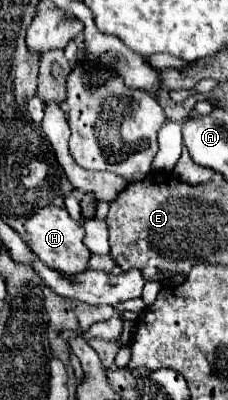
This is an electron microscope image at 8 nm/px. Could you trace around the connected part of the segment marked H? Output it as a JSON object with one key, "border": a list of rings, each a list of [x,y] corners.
{"border":[[[48,204],[44,208],[40,208],[36,214],[28,216],[26,224],[26,234],[24,234],[24,242],[26,246],[50,268],[72,276],[78,272],[84,272],[88,268],[88,258],[90,258],[90,250],[82,244],[84,238],[84,228],[80,226],[80,222],[72,220],[68,216],[68,212],[64,208],[56,208],[54,204]]]}

